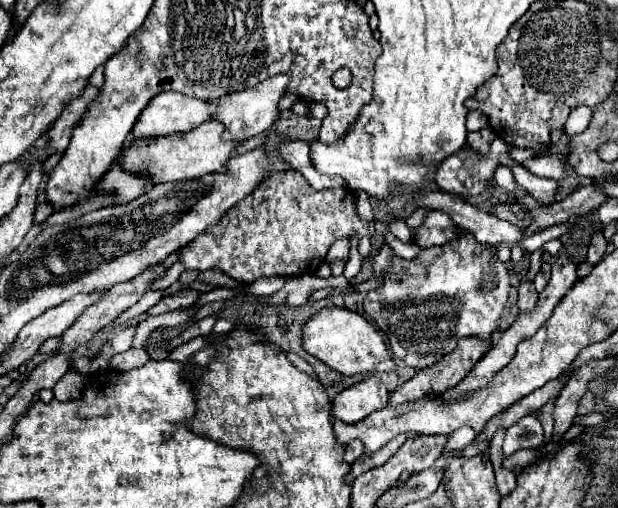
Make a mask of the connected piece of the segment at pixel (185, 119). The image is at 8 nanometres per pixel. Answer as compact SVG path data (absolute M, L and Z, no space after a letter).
M182 93L156 95L152 103L142 111L140 121L136 121L136 137L148 135L172 135L178 131L190 131L210 121L218 111L210 101L198 97L188 97Z

